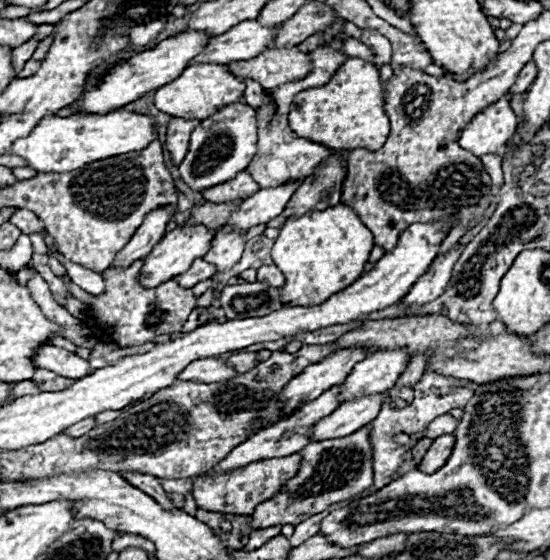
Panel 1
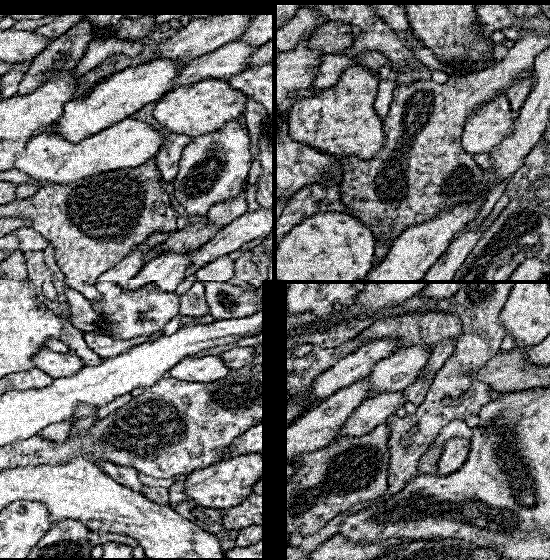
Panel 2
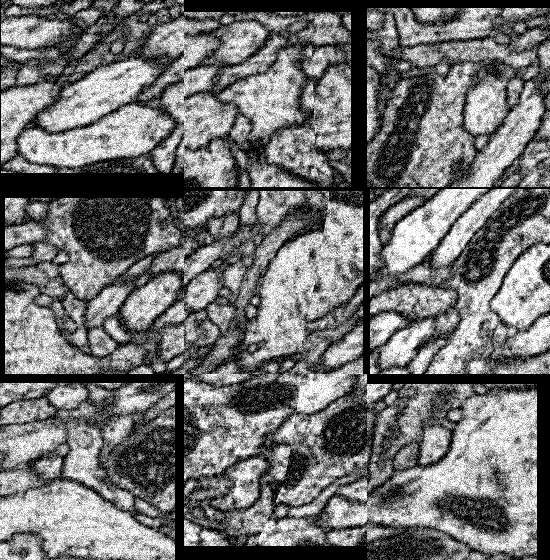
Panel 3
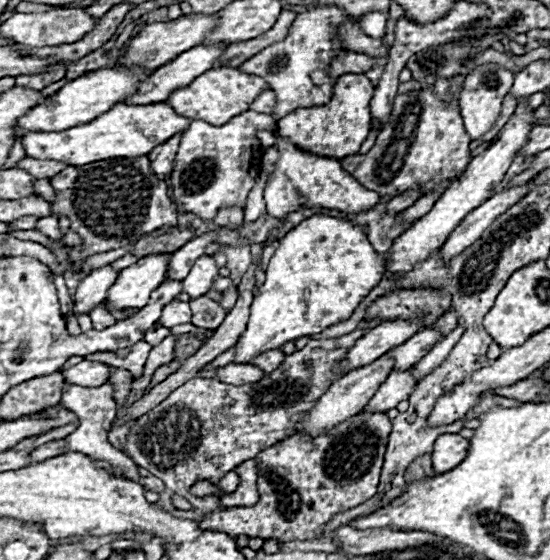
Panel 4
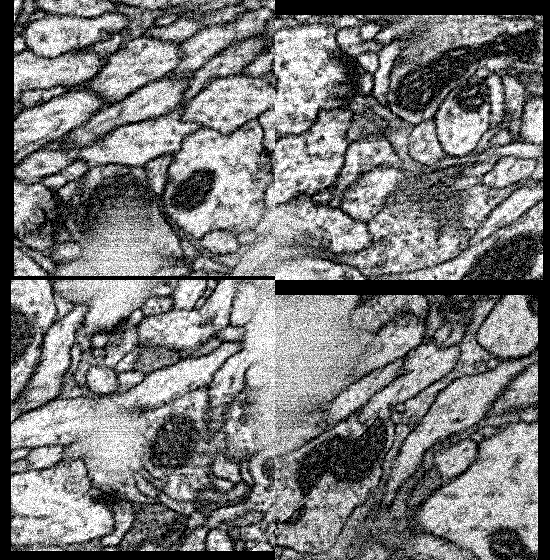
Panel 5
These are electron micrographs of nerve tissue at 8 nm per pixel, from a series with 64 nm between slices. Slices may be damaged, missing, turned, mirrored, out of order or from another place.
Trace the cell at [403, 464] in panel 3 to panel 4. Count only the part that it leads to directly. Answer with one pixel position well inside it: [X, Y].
[421, 468]

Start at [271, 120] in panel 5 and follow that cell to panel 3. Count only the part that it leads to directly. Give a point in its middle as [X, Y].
[240, 133]

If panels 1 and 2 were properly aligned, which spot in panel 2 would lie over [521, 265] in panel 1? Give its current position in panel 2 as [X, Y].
[522, 270]

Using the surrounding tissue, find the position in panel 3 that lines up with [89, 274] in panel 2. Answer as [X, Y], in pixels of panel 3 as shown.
[95, 286]

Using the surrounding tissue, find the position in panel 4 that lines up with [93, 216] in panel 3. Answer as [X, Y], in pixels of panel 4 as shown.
[91, 190]

